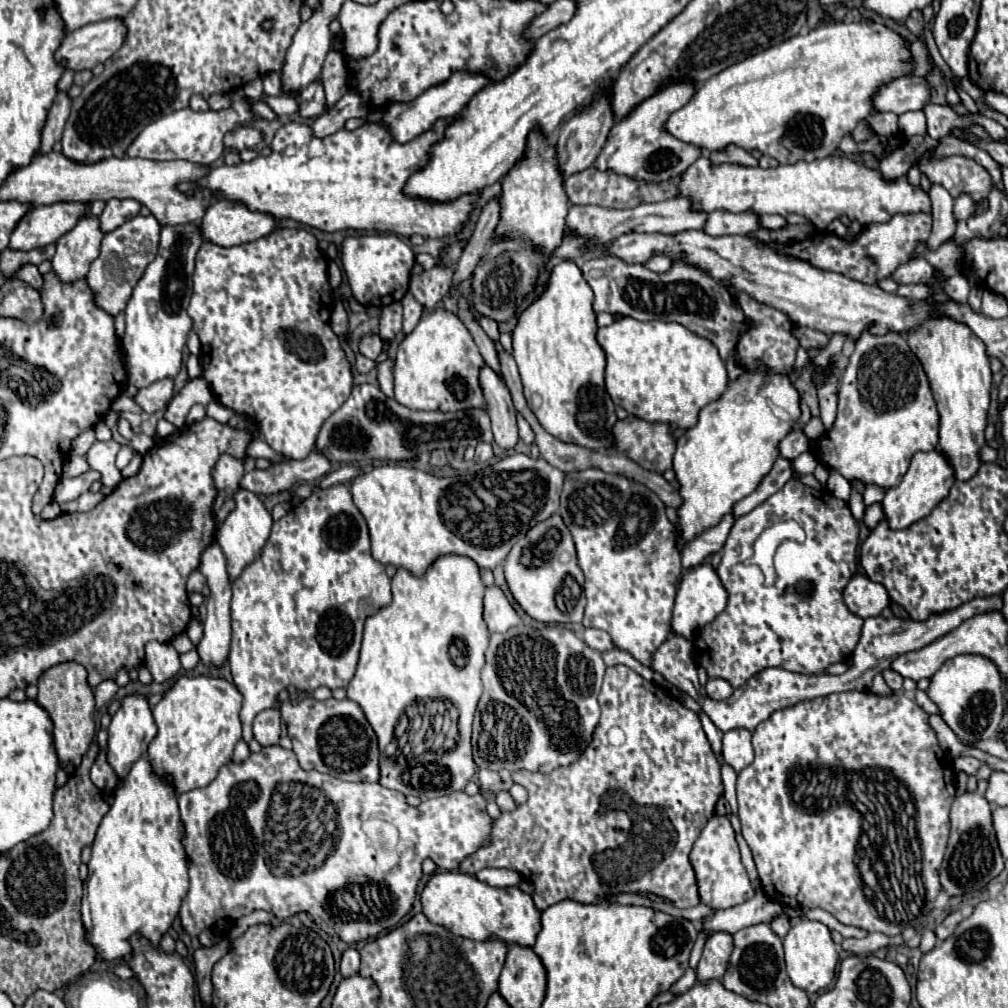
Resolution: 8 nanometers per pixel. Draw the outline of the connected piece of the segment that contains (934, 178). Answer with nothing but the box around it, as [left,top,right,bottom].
[920,153,992,201]

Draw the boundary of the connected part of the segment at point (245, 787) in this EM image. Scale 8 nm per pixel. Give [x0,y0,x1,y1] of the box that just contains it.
[178,745,492,943]

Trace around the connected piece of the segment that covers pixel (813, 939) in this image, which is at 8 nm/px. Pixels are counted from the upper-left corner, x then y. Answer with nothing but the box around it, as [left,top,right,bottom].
[784,919,838,993]

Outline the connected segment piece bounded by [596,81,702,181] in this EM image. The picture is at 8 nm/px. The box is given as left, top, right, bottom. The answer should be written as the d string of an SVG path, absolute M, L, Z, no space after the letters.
M670 81L666 89L658 89L654 97L648 97L646 101L638 103L624 119L616 121L610 129L608 141L602 149L602 153L596 159L598 169L614 169L616 173L624 173L634 179L646 179L646 181L666 181L686 165L692 165L698 157L702 157L702 149L694 149L694 145L686 145L684 141L678 141L674 135L666 133L664 125L676 109L682 109L686 101L694 95L694 85L686 85L686 81Z

